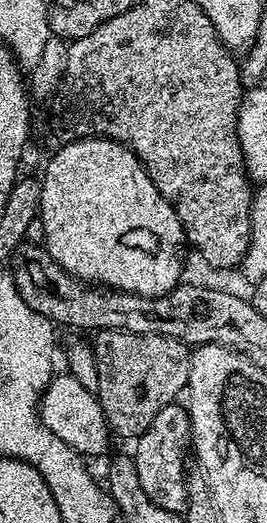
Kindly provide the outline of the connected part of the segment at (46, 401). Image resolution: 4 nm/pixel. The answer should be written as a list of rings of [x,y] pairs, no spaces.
[[[56,375],[48,382],[40,395],[39,420],[54,436],[62,439],[62,443],[68,444],[85,459],[100,457],[108,449],[110,430],[99,399],[95,392],[85,389],[69,375]]]

